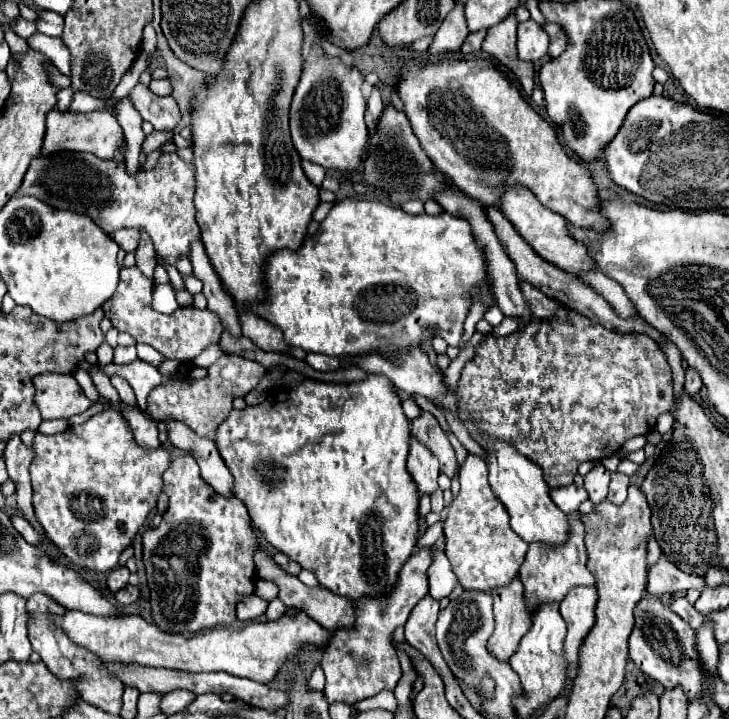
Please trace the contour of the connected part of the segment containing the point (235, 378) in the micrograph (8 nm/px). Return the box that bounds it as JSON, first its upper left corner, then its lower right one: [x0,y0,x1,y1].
[148,356,266,436]

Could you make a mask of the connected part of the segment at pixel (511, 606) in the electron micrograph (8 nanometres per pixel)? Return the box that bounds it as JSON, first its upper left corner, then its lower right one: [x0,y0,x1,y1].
[488,576,530,662]

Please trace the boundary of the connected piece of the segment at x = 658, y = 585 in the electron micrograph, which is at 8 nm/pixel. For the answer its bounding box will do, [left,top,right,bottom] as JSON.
[646,556,704,596]

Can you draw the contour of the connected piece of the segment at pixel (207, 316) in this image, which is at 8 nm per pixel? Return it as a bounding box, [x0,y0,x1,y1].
[102,268,222,364]

